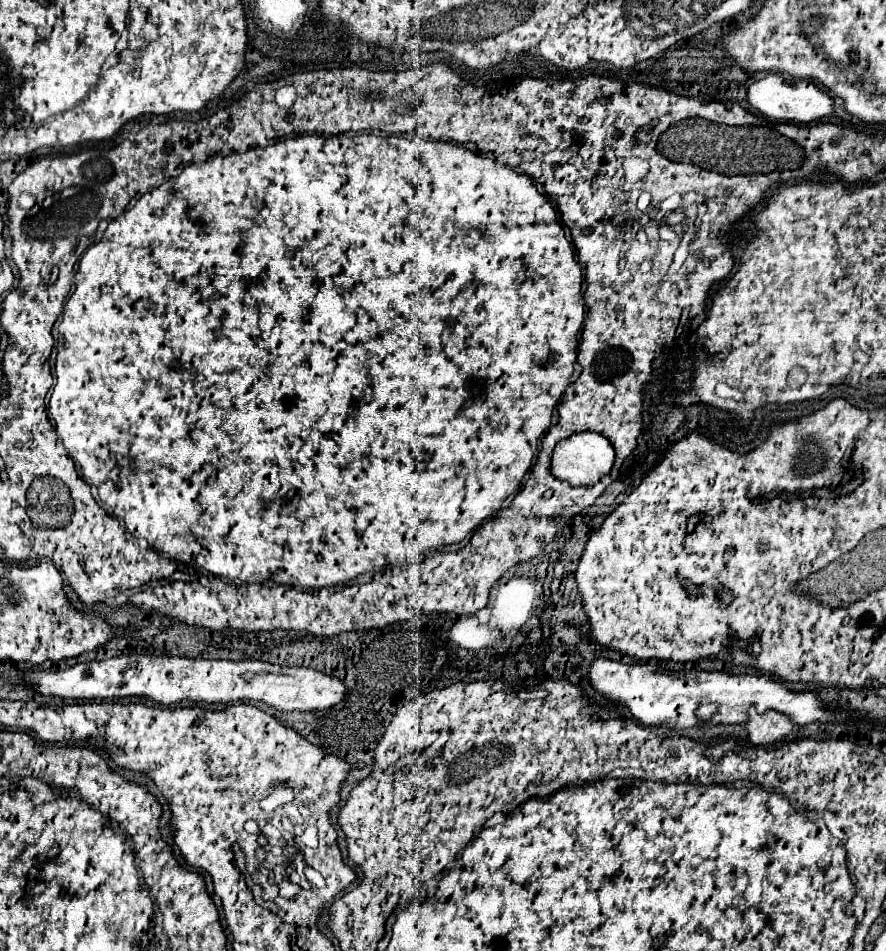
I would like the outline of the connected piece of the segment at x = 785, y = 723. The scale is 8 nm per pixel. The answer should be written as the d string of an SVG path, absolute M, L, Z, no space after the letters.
M750 709L750 719L744 723L744 727L748 729L754 745L770 745L796 731L792 721L782 713L766 711L764 715L758 715L756 709Z

